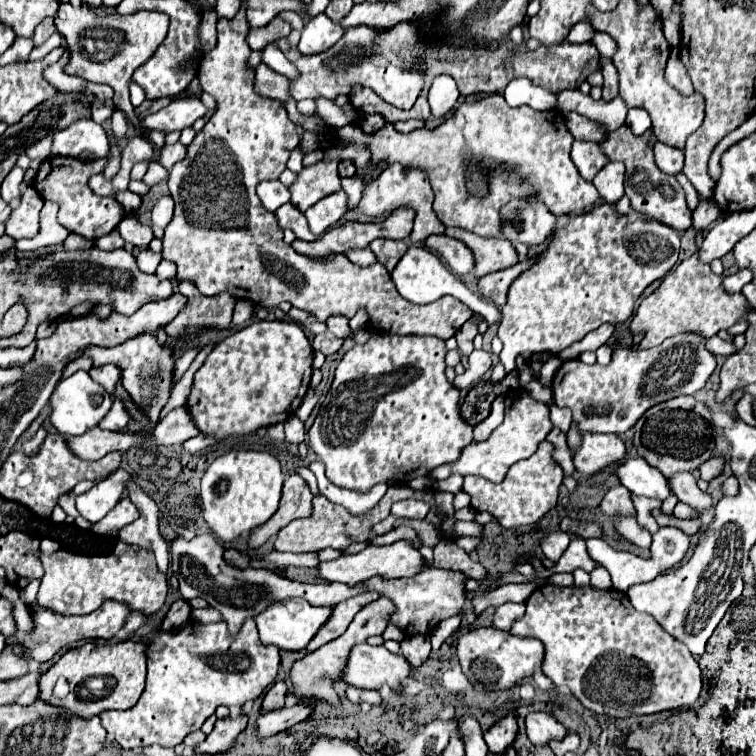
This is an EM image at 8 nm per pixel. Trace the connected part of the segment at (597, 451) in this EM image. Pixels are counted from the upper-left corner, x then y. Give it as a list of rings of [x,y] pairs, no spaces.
[[[583,434],[581,446],[573,454],[573,464],[583,476],[619,462],[625,456],[625,444],[615,434]]]

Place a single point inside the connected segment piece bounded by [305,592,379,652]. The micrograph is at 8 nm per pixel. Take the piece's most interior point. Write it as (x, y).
(345, 611)

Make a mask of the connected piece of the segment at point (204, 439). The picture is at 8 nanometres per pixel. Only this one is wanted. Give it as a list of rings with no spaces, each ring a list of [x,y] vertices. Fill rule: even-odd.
[[[199,434],[199,436],[191,438],[189,442],[185,442],[185,444],[183,444],[183,448],[185,448],[187,452],[199,452],[199,450],[203,450],[203,448],[207,448],[207,446],[217,444],[217,442],[219,442],[219,440],[217,440],[215,436],[205,436],[205,434]]]

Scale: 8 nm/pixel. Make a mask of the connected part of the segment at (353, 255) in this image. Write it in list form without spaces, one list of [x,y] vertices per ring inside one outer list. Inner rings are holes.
[[[349,250],[345,254],[353,264],[359,264],[359,266],[371,266],[377,262],[375,254],[371,254],[371,250]]]

